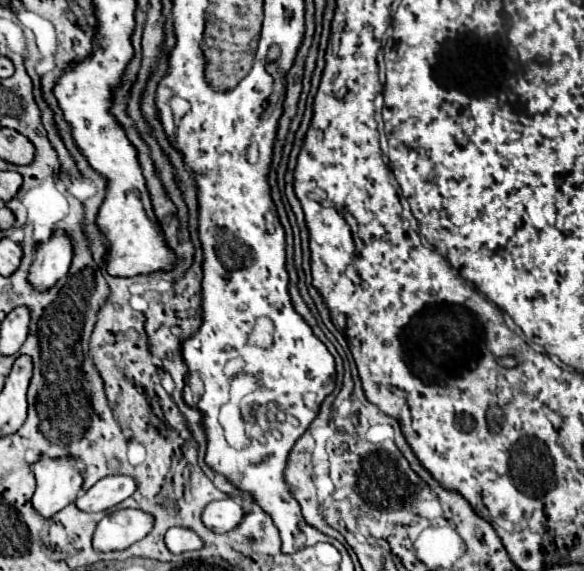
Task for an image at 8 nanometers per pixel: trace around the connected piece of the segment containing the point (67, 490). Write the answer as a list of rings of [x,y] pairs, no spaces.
[[[72,455],[58,459],[40,459],[32,465],[32,471],[38,483],[32,505],[44,517],[52,517],[76,501],[78,491],[84,483],[84,475],[78,469],[78,459]]]

